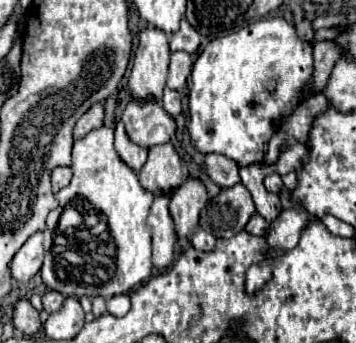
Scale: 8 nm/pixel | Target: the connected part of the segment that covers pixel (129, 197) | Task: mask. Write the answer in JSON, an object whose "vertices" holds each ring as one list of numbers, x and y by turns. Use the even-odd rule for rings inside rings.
{"vertices":[[101,125,97,129,91,129,85,137,75,139,73,143,73,179,67,187,63,187,57,193,59,199,59,209,53,209,47,217,47,231,45,231,45,261,41,267,41,277,43,283,47,285,47,289,57,289,59,293,67,295,87,295,87,297,113,297,113,295,121,295,133,287,137,287,139,283,147,281,151,277,151,233,149,233,149,225,147,225,147,215,149,215,149,205,153,201,153,193,143,189,143,185,139,183,137,173,119,157,119,153,115,151,113,145,113,127],[75,199,87,199,103,217,107,217,107,235,103,239,103,247,99,245,95,251,89,251,89,257,97,257,101,263,101,267,105,267,105,271,109,273,109,281,107,283,99,283,99,285,89,285,89,283,79,283,79,281,61,281,55,275,55,257,53,257,53,241,55,241,55,231,57,231,57,221,59,215,63,213,65,205]]}

